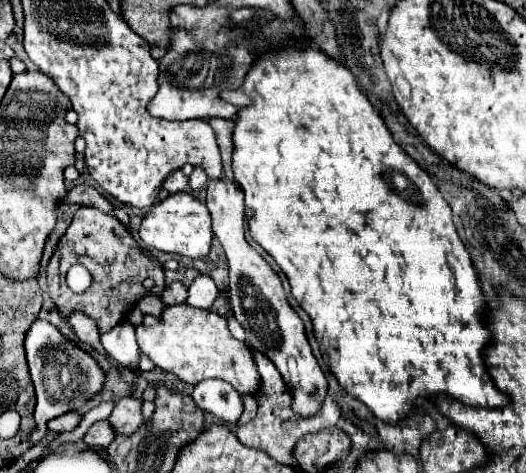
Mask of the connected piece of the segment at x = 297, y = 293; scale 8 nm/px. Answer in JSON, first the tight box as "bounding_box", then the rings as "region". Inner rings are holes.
{"bounding_box":[220,45,508,425],"region":[[[288,45],[278,53],[262,55],[260,61],[256,61],[248,71],[244,85],[236,91],[220,93],[220,97],[230,101],[232,105],[238,105],[240,109],[234,127],[232,169],[236,175],[236,183],[246,195],[246,219],[250,225],[250,235],[260,247],[268,251],[268,255],[288,277],[294,299],[312,319],[314,337],[320,343],[324,363],[338,379],[340,387],[362,401],[378,419],[390,425],[408,417],[418,401],[434,401],[434,397],[438,395],[452,397],[468,407],[492,409],[508,405],[508,395],[496,389],[484,365],[482,351],[492,341],[492,333],[486,321],[486,297],[470,253],[460,241],[452,223],[450,205],[444,201],[442,193],[434,185],[434,179],[392,139],[380,113],[372,107],[368,97],[360,93],[360,87],[356,85],[352,73],[342,63],[326,57],[322,51],[314,51],[312,47],[300,49],[296,45]]]}

